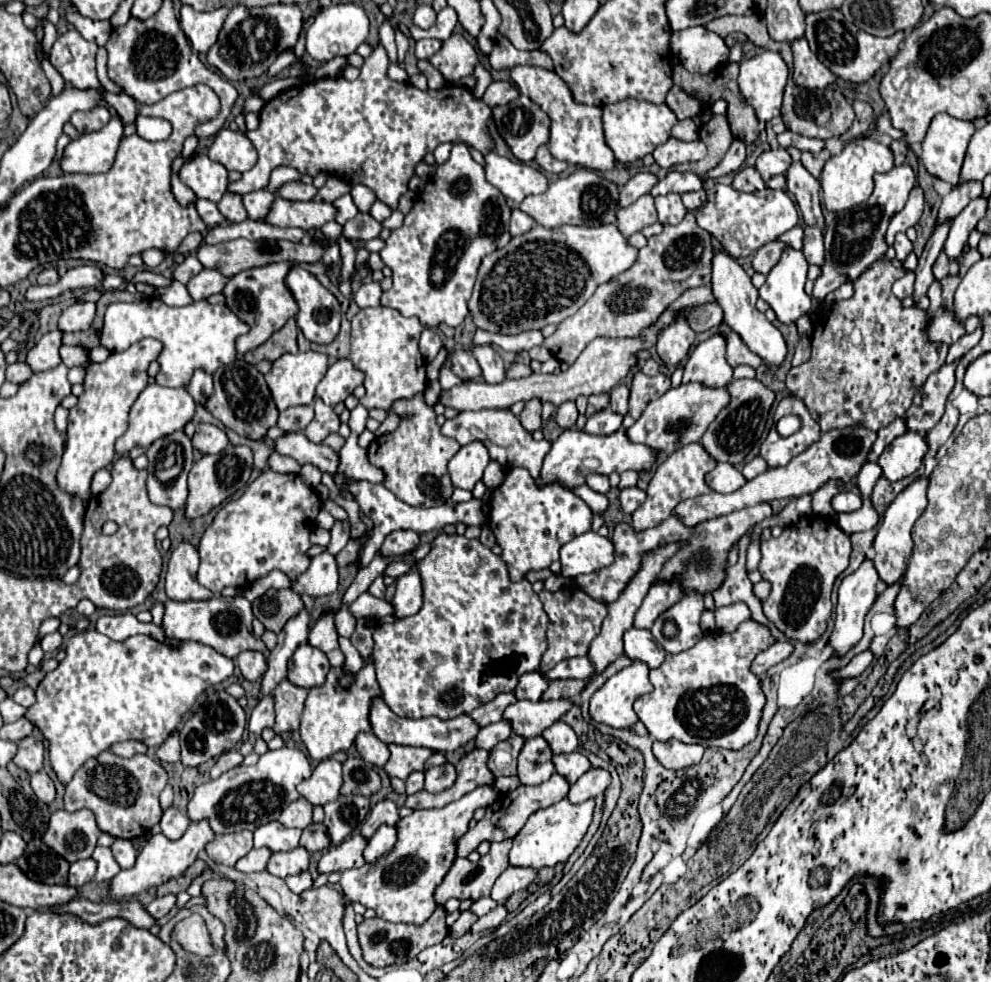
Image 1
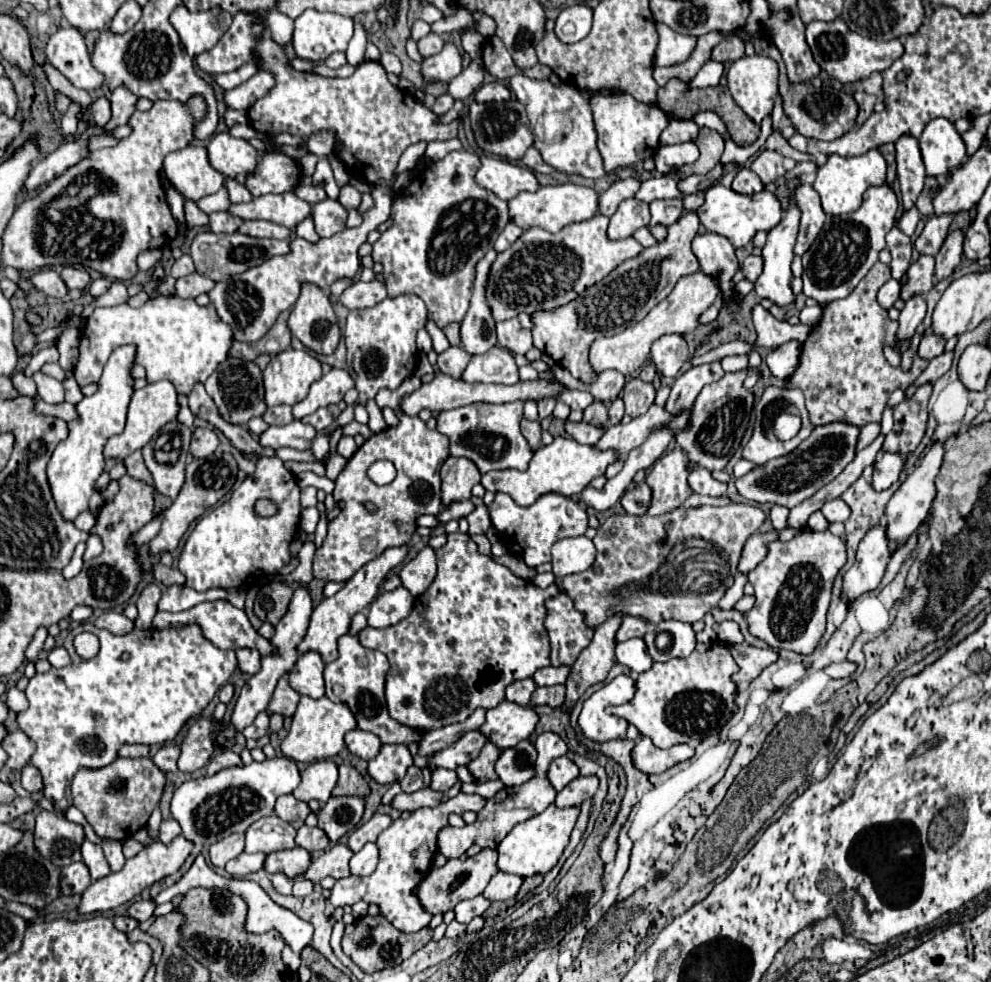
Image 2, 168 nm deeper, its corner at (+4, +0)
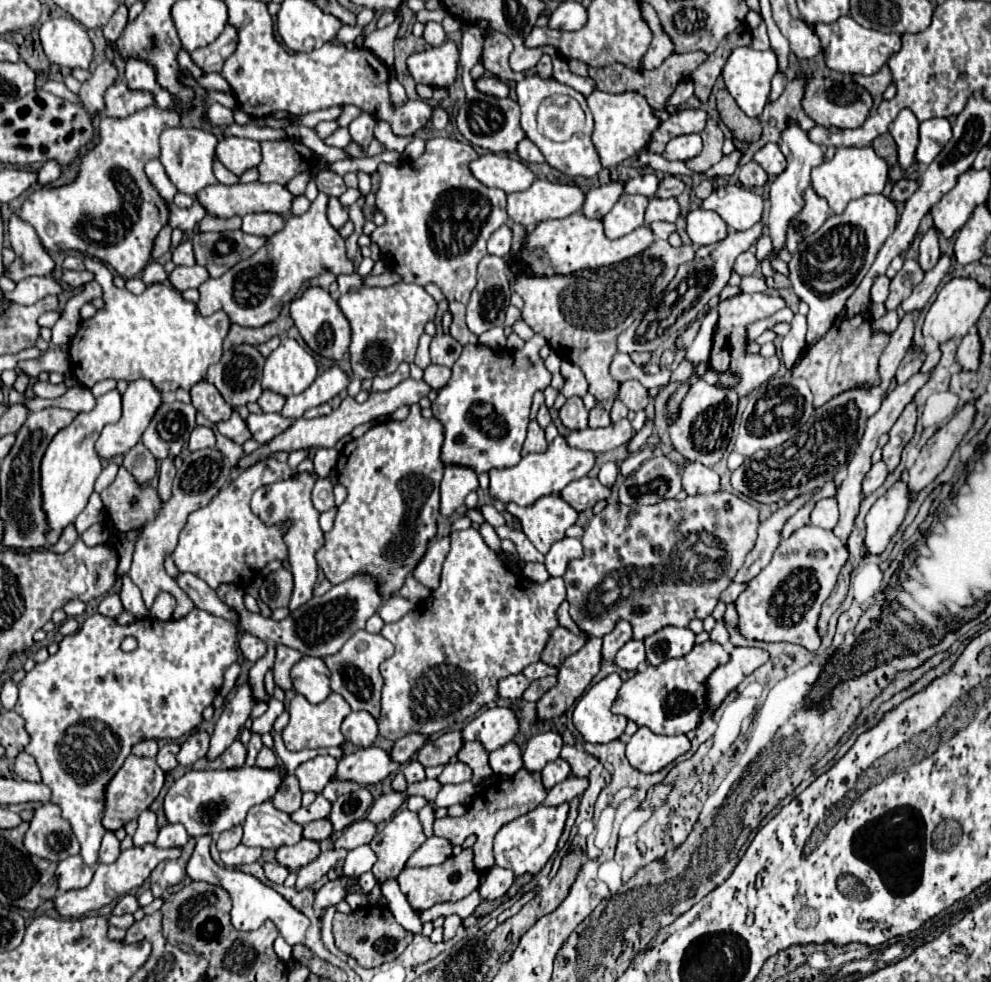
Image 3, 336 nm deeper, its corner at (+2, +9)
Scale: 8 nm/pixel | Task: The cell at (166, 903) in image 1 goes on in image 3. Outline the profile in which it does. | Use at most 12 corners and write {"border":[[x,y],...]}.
{"border":[[123,896],[113,908],[113,916],[135,912],[139,908],[137,898]]}

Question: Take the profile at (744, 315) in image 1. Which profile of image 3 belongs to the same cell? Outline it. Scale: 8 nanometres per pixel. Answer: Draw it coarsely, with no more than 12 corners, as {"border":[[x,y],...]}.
{"border":[[697,208],[687,214],[693,246],[723,240],[727,224],[717,212]]}

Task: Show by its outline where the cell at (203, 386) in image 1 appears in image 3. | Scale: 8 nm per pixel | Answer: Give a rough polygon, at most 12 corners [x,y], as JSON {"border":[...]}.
{"border":[[205,380],[191,388],[191,404],[213,424],[231,406]]}

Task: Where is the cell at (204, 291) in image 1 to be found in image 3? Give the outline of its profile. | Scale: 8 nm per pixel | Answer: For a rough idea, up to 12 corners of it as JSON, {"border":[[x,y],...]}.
{"border":[[199,264],[175,266],[169,282],[179,292],[199,288],[207,270]]}

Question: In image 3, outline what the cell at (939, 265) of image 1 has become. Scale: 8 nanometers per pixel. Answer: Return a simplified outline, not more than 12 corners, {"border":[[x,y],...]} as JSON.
{"border":[[905,260],[885,300],[895,310],[923,280],[917,260]]}

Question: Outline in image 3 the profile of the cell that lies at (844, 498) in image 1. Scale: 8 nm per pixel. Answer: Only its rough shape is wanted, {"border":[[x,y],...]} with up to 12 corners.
{"border":[[823,498],[815,504],[813,526],[833,530],[839,520],[837,500]]}

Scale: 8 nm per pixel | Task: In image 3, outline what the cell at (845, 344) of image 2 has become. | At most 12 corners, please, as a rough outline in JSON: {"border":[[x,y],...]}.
{"border":[[867,314],[837,320],[793,376],[813,406],[879,384],[887,334]]}

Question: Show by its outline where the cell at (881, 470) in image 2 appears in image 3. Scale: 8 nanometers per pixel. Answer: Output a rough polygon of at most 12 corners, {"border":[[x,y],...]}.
{"border":[[885,462],[873,464],[861,484],[863,498],[885,482]]}

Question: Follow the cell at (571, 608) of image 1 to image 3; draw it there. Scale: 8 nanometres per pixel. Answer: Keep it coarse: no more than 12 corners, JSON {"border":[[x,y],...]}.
{"border":[[563,602],[559,608],[559,624],[569,628],[573,634],[587,634],[577,628],[569,616],[569,604]]}

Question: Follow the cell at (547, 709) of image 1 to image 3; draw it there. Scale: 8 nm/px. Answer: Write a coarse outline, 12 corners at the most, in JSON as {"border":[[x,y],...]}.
{"border":[[493,706],[461,730],[487,752],[511,742],[519,724],[509,708]]}

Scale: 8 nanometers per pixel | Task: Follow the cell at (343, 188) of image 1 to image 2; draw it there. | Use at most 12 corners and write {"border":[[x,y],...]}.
{"border":[[333,199],[313,205],[315,229],[331,237],[345,227],[347,209]]}

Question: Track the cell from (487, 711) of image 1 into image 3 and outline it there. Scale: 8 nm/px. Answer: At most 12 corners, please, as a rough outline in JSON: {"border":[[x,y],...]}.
{"border":[[409,734],[395,740],[391,760],[409,762],[427,736]]}

